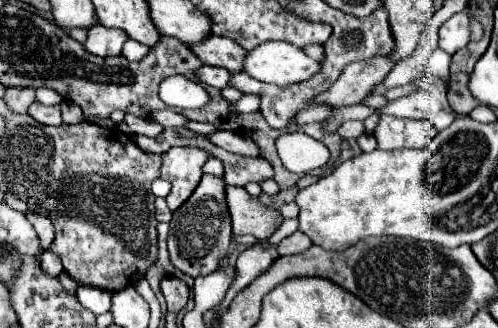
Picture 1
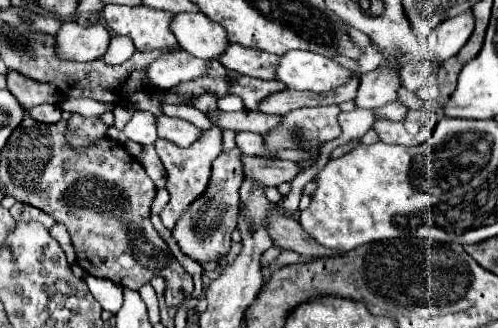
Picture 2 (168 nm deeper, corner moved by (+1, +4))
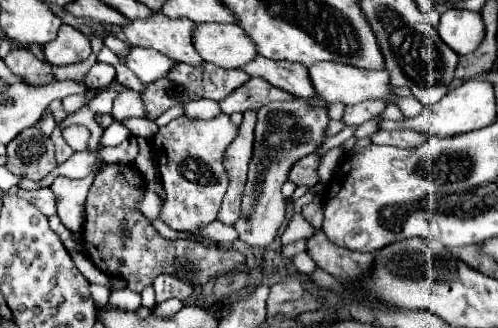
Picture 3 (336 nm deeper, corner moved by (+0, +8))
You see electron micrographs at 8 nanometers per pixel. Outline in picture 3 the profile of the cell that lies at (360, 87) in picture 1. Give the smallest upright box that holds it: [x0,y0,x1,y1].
[222,78,304,112]

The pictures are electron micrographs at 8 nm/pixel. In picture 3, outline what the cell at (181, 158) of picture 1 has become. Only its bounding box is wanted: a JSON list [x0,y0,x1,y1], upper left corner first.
[152,114,238,232]

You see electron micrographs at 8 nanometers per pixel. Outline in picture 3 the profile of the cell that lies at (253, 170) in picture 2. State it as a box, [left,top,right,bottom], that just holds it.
[288,154,320,186]

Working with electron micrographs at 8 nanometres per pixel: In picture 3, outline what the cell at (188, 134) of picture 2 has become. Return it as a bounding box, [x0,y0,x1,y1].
[124,118,158,138]

